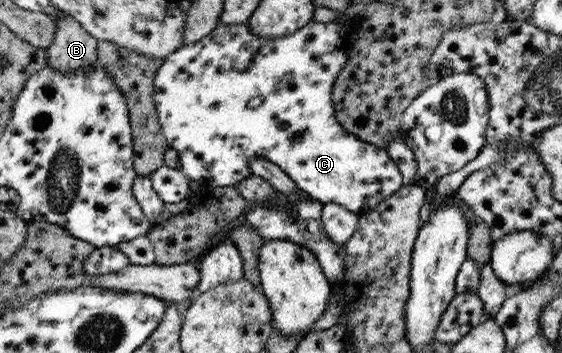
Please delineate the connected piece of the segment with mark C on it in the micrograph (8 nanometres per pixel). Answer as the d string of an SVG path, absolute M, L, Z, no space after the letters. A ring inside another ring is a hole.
M311 20L305 24L300 30L281 36L280 38L263 38L259 34L252 34L247 27L247 22L240 24L226 24L216 27L208 36L198 40L194 44L182 45L180 49L172 52L172 55L164 58L160 68L157 69L155 80L153 80L153 99L159 116L161 131L168 141L169 148L173 148L178 152L180 167L171 168L165 164L158 167L151 174L151 183L158 197L165 203L177 203L184 199L191 198L189 182L198 182L203 189L204 194L218 192L221 187L238 186L241 180L253 174L250 170L249 160L251 158L262 158L277 164L297 185L298 188L310 197L326 203L334 203L341 207L347 208L355 212L358 216L364 216L376 208L380 202L386 200L392 194L396 193L402 186L404 181L400 169L396 163L387 155L384 148L360 140L356 135L344 130L334 116L334 106L330 106L330 94L332 94L332 84L336 82L336 77L340 74L340 70L344 68L347 61L347 52L351 50L353 41L356 39L354 22L350 22L350 26L346 30L342 26L338 27L336 21L331 23ZM260 96L262 104L252 108L250 100Z

